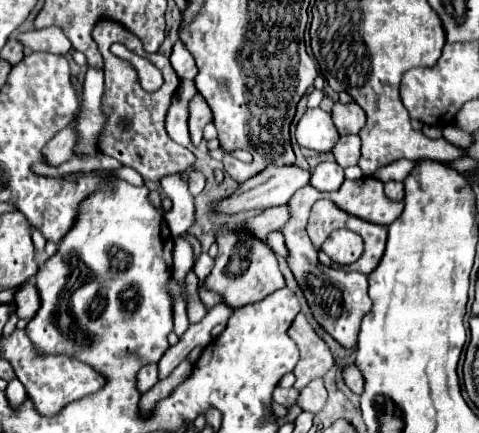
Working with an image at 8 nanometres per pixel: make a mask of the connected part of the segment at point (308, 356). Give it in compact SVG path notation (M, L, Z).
M298 314L294 318L294 322L288 330L288 336L296 342L296 346L300 350L300 360L294 368L294 376L296 376L294 388L300 392L312 380L324 378L326 372L334 366L334 360L332 360L332 352L328 350L324 340L320 340L316 336L316 332L310 328L304 314Z

